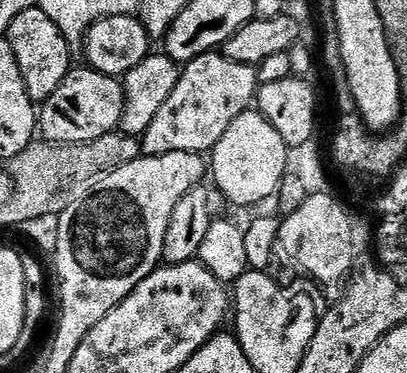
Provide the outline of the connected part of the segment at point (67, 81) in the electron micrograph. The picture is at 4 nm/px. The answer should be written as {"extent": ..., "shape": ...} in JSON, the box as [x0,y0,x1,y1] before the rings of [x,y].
{"extent":[38,68,124,142],"shape":[[[73,68],[50,96],[38,106],[38,134],[46,142],[85,142],[113,133],[124,111],[121,79],[111,78],[91,68]]]}

